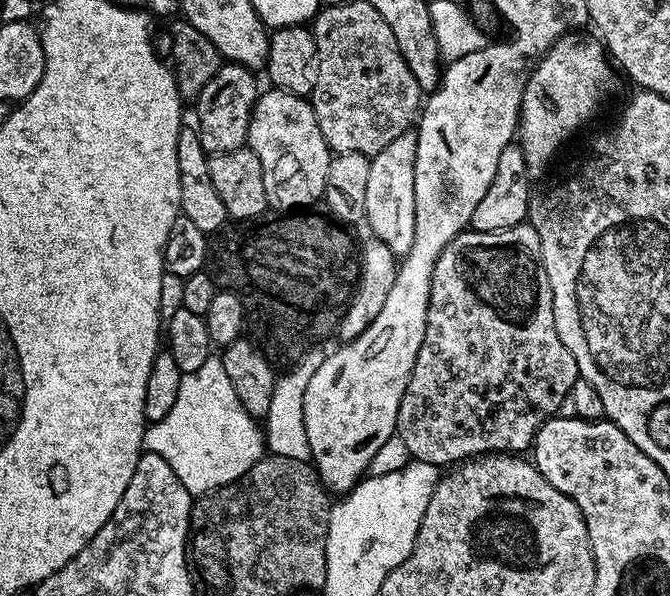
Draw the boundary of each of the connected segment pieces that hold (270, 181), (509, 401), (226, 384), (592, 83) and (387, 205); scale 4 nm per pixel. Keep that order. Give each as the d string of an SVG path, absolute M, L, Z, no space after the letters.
M269 87L268 92L261 91L256 98L256 105L252 107L252 117L250 118L250 126L248 127L248 143L247 147L251 148L252 153L258 158L258 162L262 162L262 178L266 186L266 198L271 206L285 207L293 205L295 208L302 206L312 206L316 199L325 195L328 186L328 171L330 170L330 162L332 161L333 153L328 147L328 143L324 141L322 130L318 126L318 118L314 114L311 103L303 96L295 96L281 88Z
M525 222L518 226L510 226L506 230L494 230L493 232L473 232L465 230L457 234L454 239L442 250L442 254L438 258L438 262L434 266L434 274L432 275L432 285L430 286L430 302L428 303L428 317L426 318L426 334L422 338L422 350L418 350L418 358L414 362L414 370L410 374L410 382L406 386L406 394L402 394L402 402L398 410L398 418L396 419L396 435L402 438L402 442L406 442L406 450L409 457L413 460L421 460L422 462L430 462L437 466L455 465L457 462L463 462L469 458L483 456L485 454L524 454L524 451L532 444L532 439L537 439L538 433L543 429L544 421L557 415L561 411L560 408L565 406L566 401L572 395L572 387L578 379L576 363L574 362L574 354L570 354L570 350L566 350L566 346L562 346L562 338L558 338L558 330L554 326L554 306L552 305L552 291L550 290L550 282L546 278L546 270L544 263L540 257L540 243L538 242L538 234L532 229L532 225Z
M219 358L206 362L197 372L187 373L181 379L178 402L174 402L174 410L166 414L156 424L148 424L144 430L144 448L158 454L170 462L174 474L186 486L193 497L202 496L206 492L215 492L233 484L239 476L245 476L253 466L265 455L266 441L261 425L238 402L234 390L230 386L230 378L226 378L226 370Z
M569 34L554 42L551 50L532 69L532 77L522 94L518 143L526 158L529 177L536 178L547 170L548 163L556 156L556 151L599 110L600 99L608 88L608 79L611 78L613 69L610 67L610 57L603 43L595 35L592 35L593 37L580 35L584 34Z
M409 130L398 134L390 146L371 157L372 165L366 181L366 202L363 219L368 220L371 235L386 242L393 256L402 258L414 244L414 158L416 157L416 133Z

